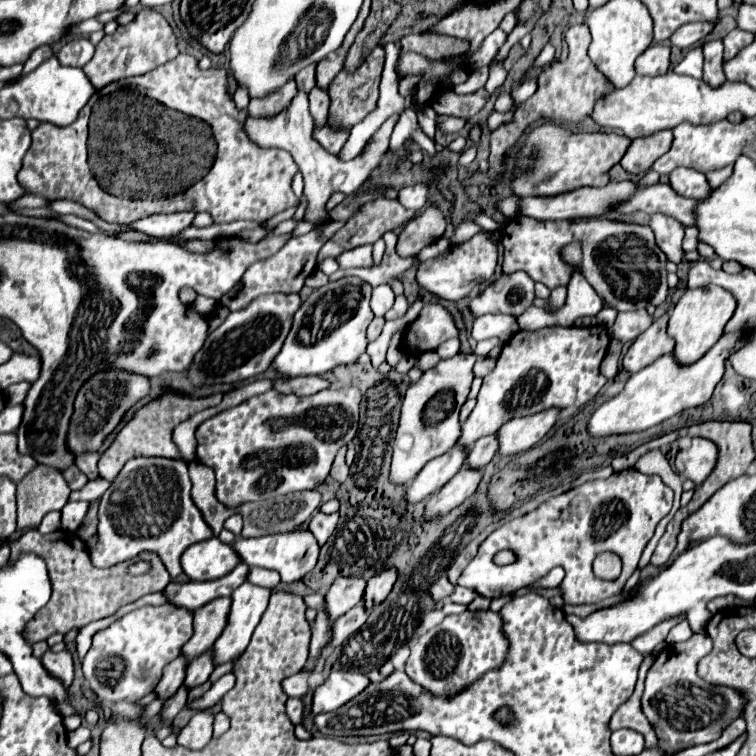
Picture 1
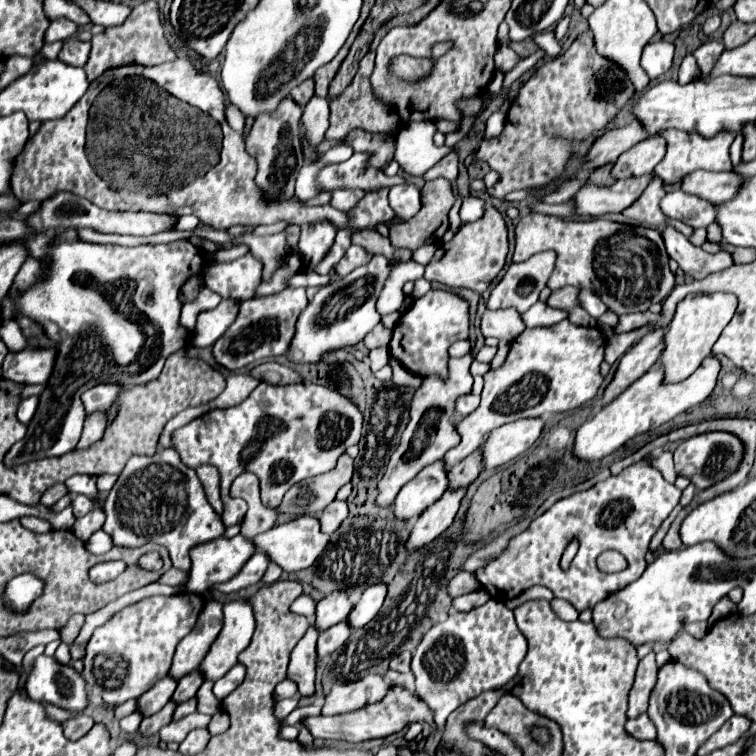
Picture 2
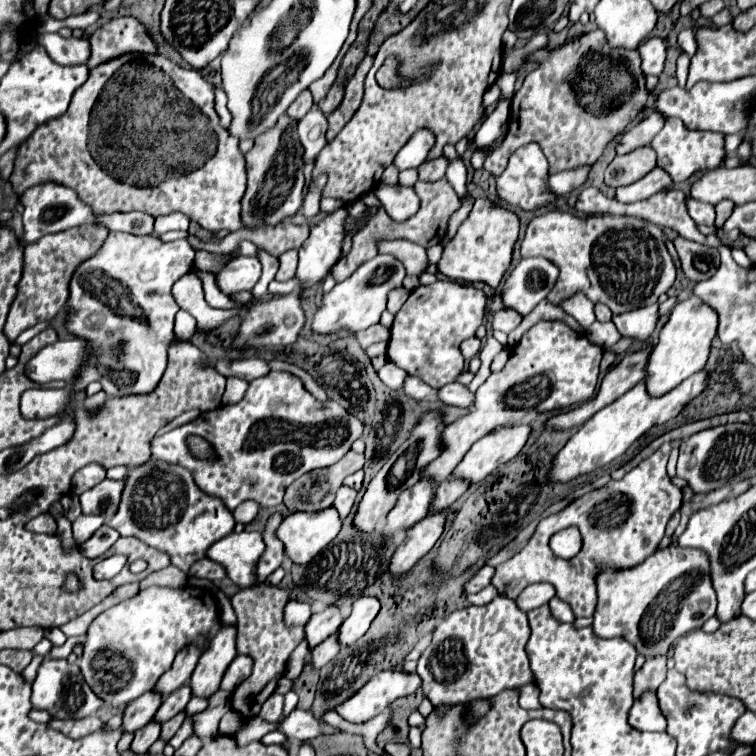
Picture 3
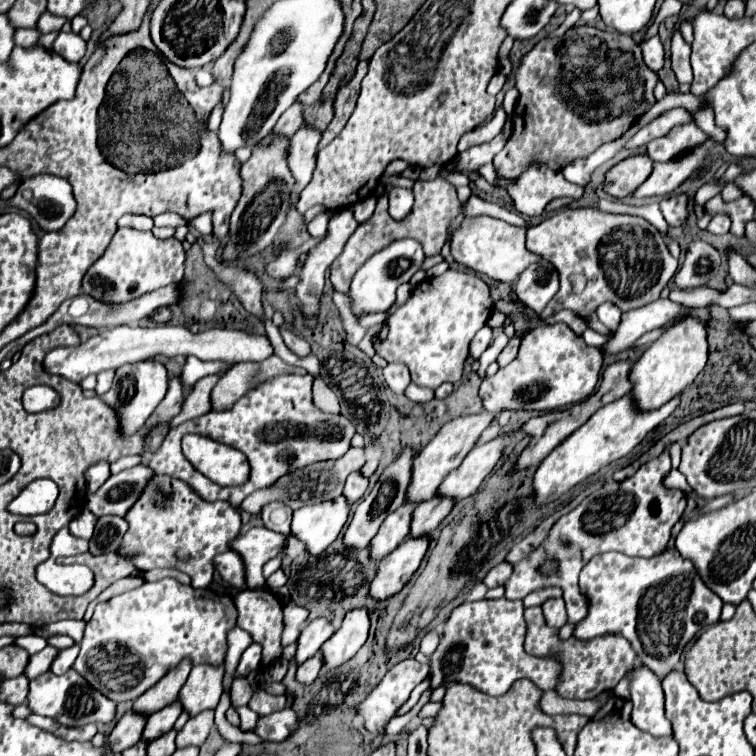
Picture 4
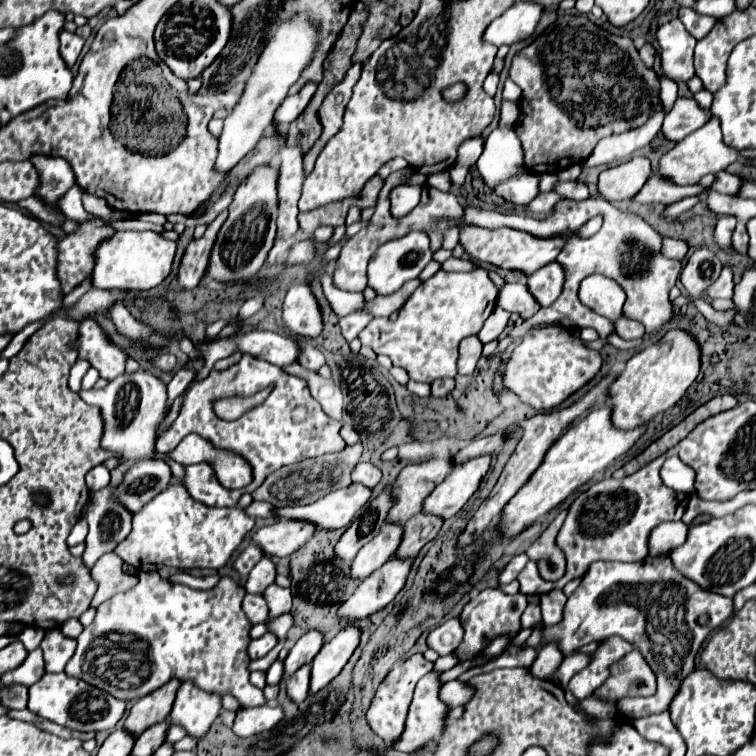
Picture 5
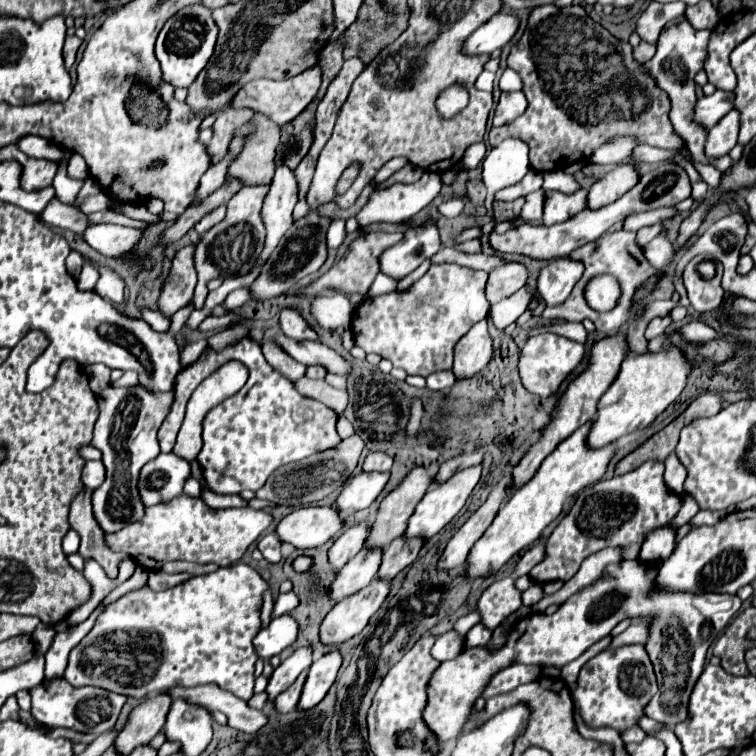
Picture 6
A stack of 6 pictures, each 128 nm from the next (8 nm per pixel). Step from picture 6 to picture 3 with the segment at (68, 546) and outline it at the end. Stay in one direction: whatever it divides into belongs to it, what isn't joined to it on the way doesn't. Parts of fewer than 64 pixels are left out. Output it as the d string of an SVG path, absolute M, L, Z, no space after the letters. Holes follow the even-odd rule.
M81 514L72 522L72 532L74 532L74 538L82 544L86 542L100 526L102 526L102 518L98 515L84 515Z

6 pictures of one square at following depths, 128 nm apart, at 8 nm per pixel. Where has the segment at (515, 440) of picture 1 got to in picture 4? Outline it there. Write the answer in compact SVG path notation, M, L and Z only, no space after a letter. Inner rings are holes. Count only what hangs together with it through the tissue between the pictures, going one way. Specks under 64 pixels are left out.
M494 438L486 444L478 444L476 448L472 448L464 462L448 478L444 478L436 494L448 496L454 502L472 496L500 460L504 444L506 444L504 438Z

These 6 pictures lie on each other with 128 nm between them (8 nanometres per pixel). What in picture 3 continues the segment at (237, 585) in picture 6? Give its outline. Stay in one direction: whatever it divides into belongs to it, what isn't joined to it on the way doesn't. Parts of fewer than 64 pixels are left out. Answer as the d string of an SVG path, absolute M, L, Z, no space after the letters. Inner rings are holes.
M150 586L94 618L78 666L96 696L112 706L124 706L152 690L182 648L190 644L208 648L222 626L214 592L192 586ZM274 692L260 708L260 718L266 720L266 722L276 722L282 718L282 706L284 706L284 696Z

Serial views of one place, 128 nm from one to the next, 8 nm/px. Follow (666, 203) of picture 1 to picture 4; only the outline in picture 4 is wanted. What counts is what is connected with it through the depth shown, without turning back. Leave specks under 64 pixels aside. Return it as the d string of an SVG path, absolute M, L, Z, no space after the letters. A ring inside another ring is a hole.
M716 214L708 224L708 230L712 234L726 234L730 230L730 218L726 214Z

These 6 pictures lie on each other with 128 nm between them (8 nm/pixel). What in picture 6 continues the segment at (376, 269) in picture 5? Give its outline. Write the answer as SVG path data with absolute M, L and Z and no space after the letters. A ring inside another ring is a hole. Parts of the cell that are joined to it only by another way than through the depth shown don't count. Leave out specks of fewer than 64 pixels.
M426 222L424 226L416 226L406 230L404 238L388 248L380 256L380 268L384 274L392 278L402 278L418 268L426 258L434 256L440 250L440 234L436 222Z

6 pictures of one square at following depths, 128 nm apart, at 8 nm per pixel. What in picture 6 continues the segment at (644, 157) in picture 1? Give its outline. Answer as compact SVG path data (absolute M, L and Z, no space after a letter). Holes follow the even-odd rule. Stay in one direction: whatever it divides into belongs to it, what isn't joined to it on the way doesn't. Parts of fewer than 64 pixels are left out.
M632 164L618 166L608 172L602 180L596 180L588 192L588 208L596 210L612 204L620 196L624 196L638 182L638 172Z

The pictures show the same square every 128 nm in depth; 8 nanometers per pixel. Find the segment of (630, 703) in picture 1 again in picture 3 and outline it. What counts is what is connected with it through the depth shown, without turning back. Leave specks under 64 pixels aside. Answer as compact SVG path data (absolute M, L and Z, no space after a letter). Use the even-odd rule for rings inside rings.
M646 658L644 666L634 676L634 698L638 698L646 690L656 690L666 676L666 658Z

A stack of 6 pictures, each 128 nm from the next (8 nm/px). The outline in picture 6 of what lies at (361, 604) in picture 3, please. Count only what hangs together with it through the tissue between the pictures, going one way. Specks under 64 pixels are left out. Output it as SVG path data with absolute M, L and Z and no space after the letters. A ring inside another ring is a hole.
M330 652L330 654L324 654L322 658L318 658L310 666L298 708L314 708L326 696L328 688L336 680L340 664L342 664L342 656L338 652Z

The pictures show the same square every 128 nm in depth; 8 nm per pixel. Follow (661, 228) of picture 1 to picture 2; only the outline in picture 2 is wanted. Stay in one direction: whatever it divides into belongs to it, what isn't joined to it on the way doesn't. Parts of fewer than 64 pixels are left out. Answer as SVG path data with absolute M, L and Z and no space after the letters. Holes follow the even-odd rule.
M666 228L662 232L664 244L668 254L678 262L678 266L690 274L694 280L702 280L704 276L710 276L712 272L728 268L728 252L722 250L718 254L710 254L702 250L700 246L694 246L686 236L682 236L674 228Z

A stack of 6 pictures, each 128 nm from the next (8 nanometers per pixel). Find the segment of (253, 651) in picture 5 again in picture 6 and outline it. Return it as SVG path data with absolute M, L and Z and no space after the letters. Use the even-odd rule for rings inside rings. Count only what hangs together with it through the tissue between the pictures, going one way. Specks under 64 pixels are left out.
M284 614L280 618L274 618L266 630L260 630L254 638L256 654L264 660L280 654L282 650L290 648L296 642L298 636L298 624L290 618L290 614Z

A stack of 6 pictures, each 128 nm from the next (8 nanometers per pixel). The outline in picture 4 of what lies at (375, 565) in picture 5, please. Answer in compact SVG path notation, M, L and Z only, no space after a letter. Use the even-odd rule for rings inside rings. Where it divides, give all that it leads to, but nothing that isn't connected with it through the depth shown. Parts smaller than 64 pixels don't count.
M402 504L398 510L394 510L384 524L380 526L378 534L370 542L370 560L382 560L392 550L396 550L410 534L410 520L412 520L412 504Z

